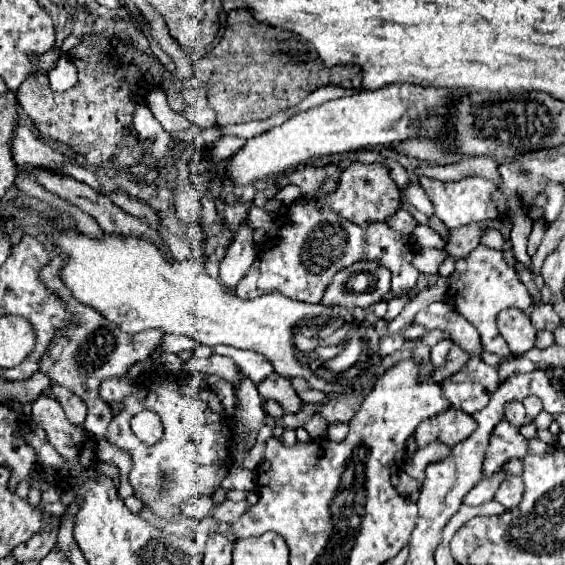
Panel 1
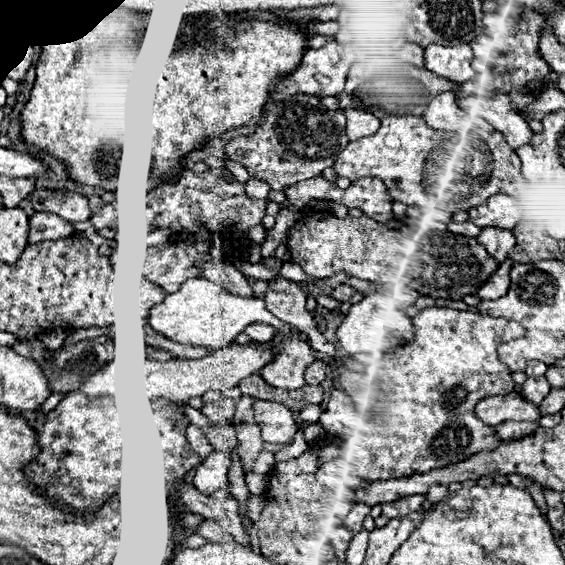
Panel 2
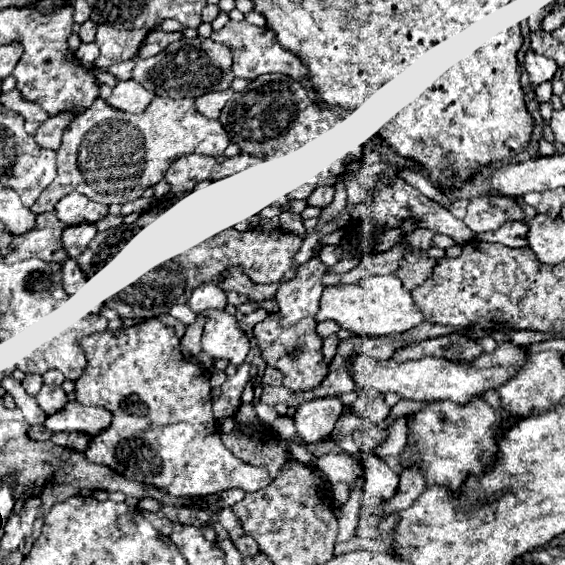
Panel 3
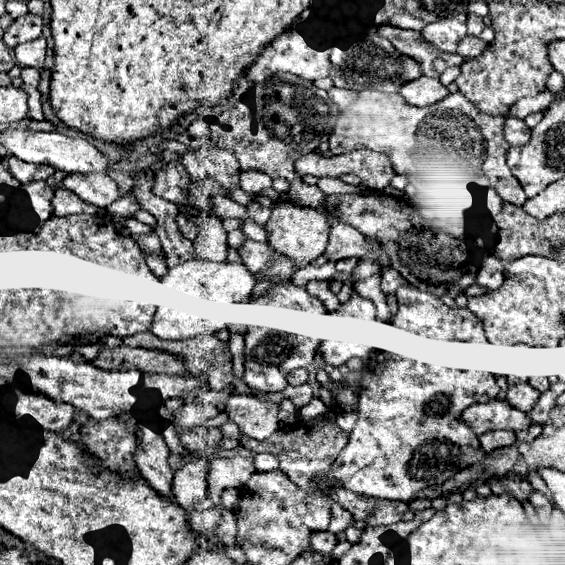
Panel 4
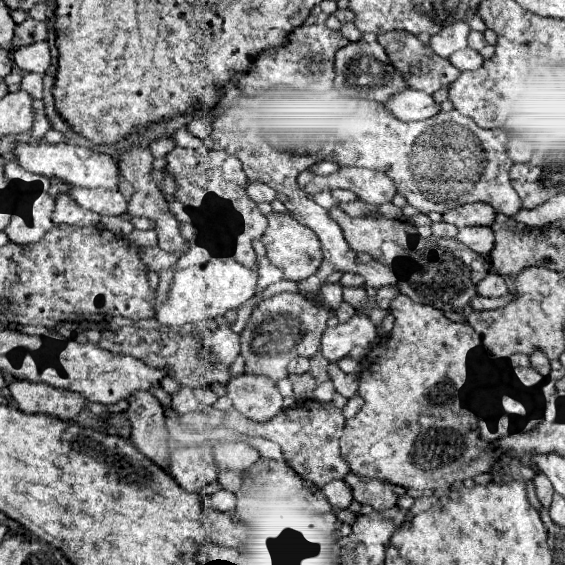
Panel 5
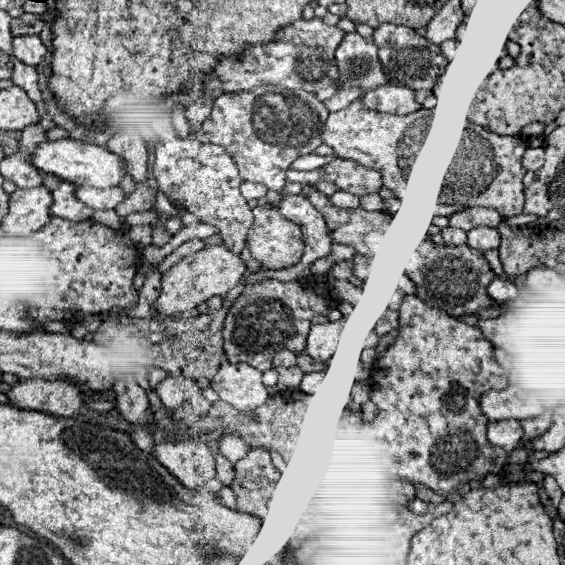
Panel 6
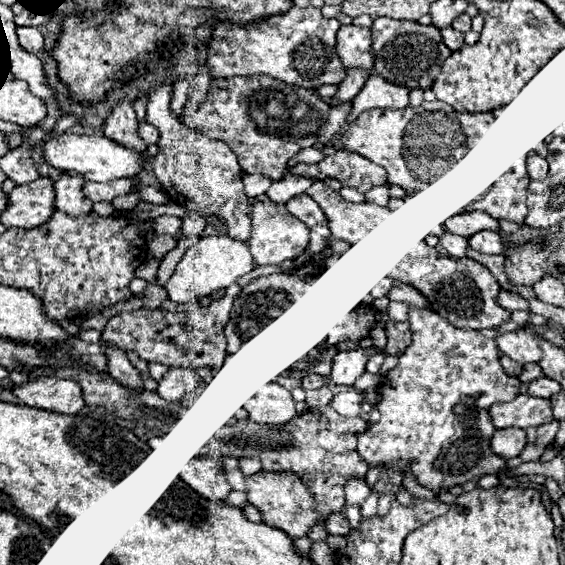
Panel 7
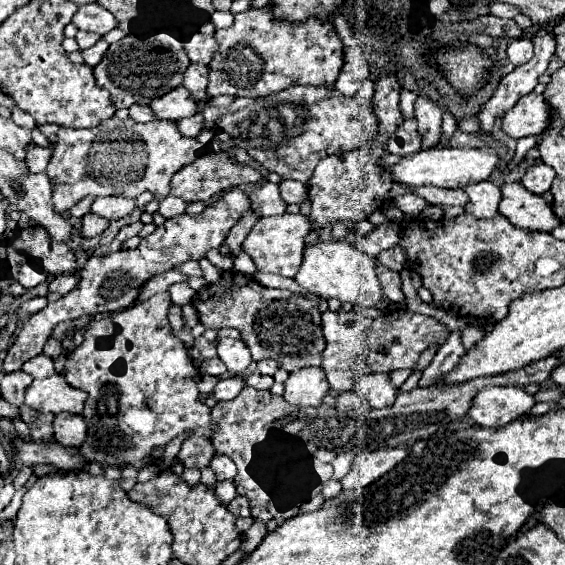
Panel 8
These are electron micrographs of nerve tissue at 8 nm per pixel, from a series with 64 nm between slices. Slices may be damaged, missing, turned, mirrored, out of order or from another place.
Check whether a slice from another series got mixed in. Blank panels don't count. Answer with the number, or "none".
1

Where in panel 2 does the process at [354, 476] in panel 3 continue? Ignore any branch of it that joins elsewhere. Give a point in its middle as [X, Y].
[263, 465]

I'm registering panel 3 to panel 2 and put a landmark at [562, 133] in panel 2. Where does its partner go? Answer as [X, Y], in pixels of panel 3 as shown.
[8, 132]

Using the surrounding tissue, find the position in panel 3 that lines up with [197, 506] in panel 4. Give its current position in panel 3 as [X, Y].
[374, 504]

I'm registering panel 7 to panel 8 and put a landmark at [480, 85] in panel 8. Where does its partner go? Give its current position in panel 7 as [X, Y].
[72, 73]

